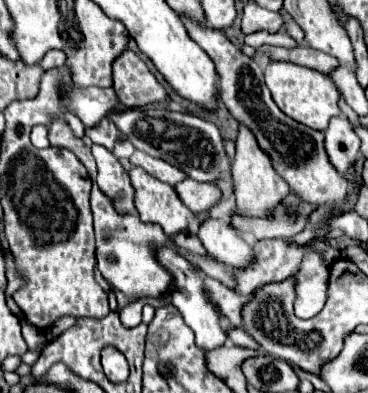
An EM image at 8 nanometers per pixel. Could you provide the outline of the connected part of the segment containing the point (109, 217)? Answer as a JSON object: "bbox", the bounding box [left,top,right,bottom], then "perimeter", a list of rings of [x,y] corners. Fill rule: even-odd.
{"bbox":[90,182,178,310],"perimeter":[[[96,182],[92,186],[90,204],[94,212],[94,230],[96,230],[96,256],[98,256],[98,268],[106,282],[114,288],[118,298],[118,310],[128,306],[130,302],[136,302],[140,298],[164,298],[172,290],[172,274],[158,262],[156,252],[160,248],[170,248],[178,252],[178,246],[168,238],[160,226],[156,224],[144,224],[136,214],[132,216],[120,216],[112,208],[112,202],[100,188],[96,188]]]}

